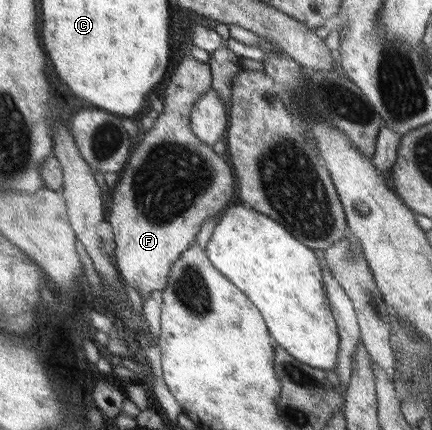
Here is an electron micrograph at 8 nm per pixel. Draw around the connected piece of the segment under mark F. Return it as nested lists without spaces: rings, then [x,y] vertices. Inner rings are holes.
[[[185,57],[179,66],[169,84],[167,84],[167,89],[165,90],[164,109],[157,119],[154,120],[154,126],[152,129],[147,130],[145,136],[141,139],[139,146],[136,146],[135,152],[131,154],[130,161],[127,162],[127,168],[121,172],[117,183],[115,184],[115,190],[113,192],[113,205],[110,208],[110,215],[108,216],[107,229],[111,233],[115,241],[114,250],[114,260],[116,261],[117,273],[121,277],[123,284],[128,284],[133,287],[139,296],[146,301],[151,292],[159,290],[163,293],[170,279],[170,274],[172,272],[172,266],[179,257],[182,256],[187,249],[195,242],[195,234],[199,232],[201,224],[205,222],[210,216],[214,215],[215,212],[221,211],[223,206],[227,206],[233,198],[233,172],[229,168],[229,164],[223,160],[221,155],[218,155],[213,151],[211,146],[207,146],[205,142],[201,142],[195,135],[193,128],[190,126],[190,114],[194,109],[194,104],[209,90],[212,89],[213,85],[213,72],[210,70],[209,63],[199,62],[195,58]]]

